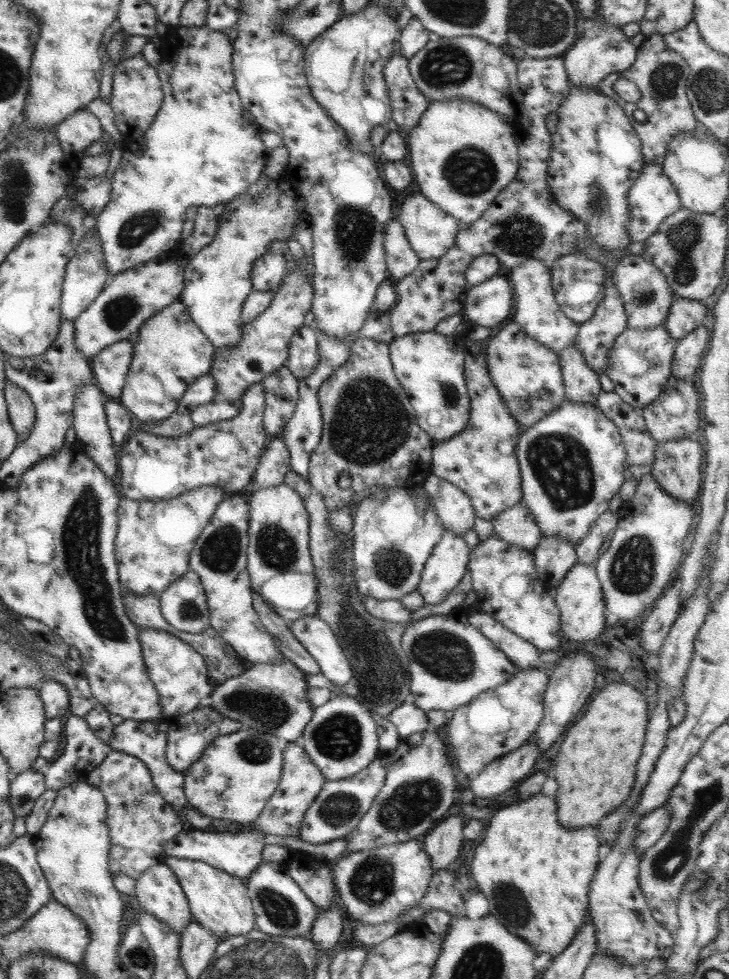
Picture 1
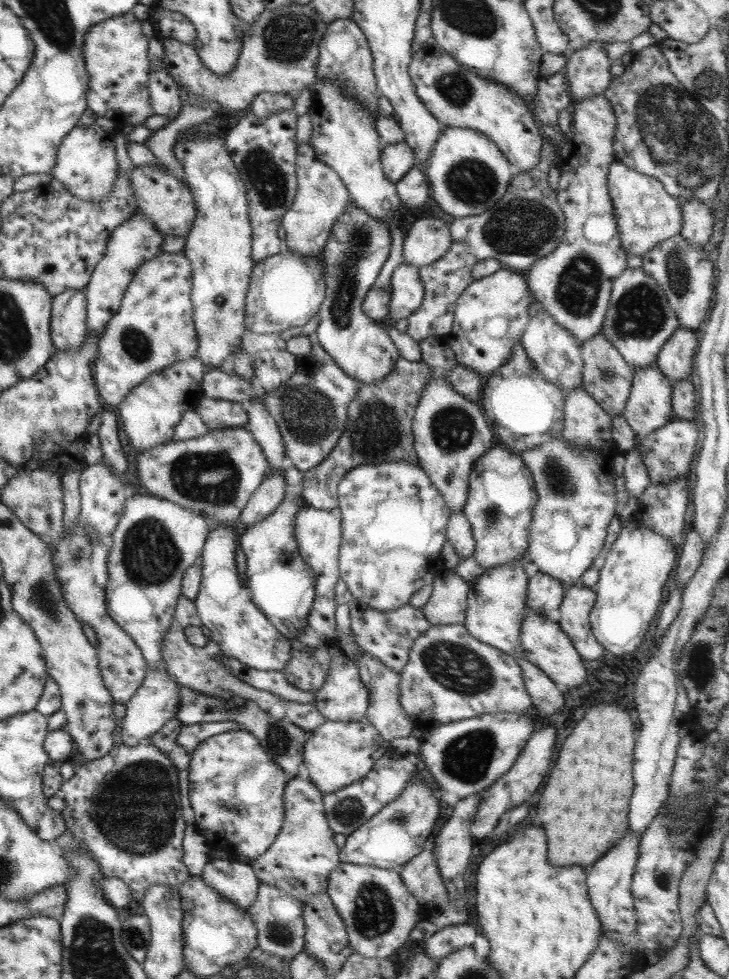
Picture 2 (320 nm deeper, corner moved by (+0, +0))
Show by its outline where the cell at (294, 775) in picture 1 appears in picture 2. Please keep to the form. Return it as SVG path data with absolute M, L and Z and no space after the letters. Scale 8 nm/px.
M298 775L290 778L284 787L282 829L268 851L250 862L259 882L283 890L303 905L311 894L327 892L330 873L341 862L339 848L334 843L335 833L326 821L322 798L322 792L312 781L302 780Z

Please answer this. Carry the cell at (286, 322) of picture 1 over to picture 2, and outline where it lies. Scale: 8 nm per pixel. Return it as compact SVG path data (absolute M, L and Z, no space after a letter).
M311 142L297 143L296 155L296 172L297 172L297 193L287 213L284 213L282 219L282 228L286 231L284 240L284 249L303 257L322 257L323 249L328 240L330 231L334 226L336 219L343 214L346 206L351 204L350 194L342 179L328 165L325 165L316 156Z

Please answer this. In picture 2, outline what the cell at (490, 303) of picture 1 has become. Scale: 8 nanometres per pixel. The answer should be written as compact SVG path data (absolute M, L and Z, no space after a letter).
M502 266L500 270L486 277L473 280L466 290L462 291L454 310L454 324L449 338L451 339L450 349L456 354L459 364L470 368L482 378L486 379L492 375L498 368L504 366L504 363L510 359L512 347L521 341L524 330L528 325L529 307L535 301L528 283L522 275L516 273L516 270L508 269Z

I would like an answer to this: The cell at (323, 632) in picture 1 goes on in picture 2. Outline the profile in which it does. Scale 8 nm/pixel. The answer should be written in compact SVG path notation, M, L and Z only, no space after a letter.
M337 654L331 659L331 669L324 684L315 692L315 705L325 720L365 720L369 705L368 689L361 681L356 663L347 656Z

